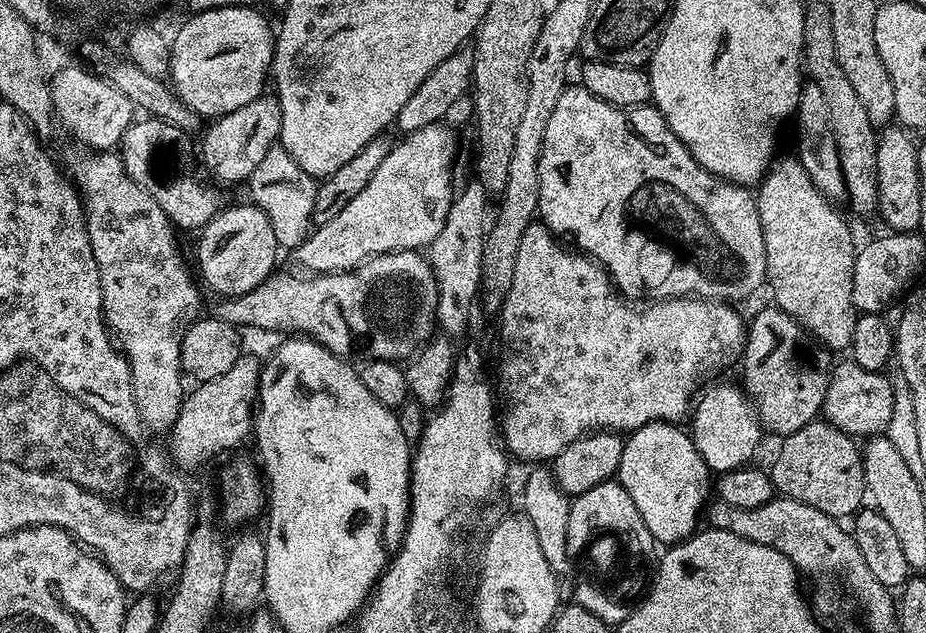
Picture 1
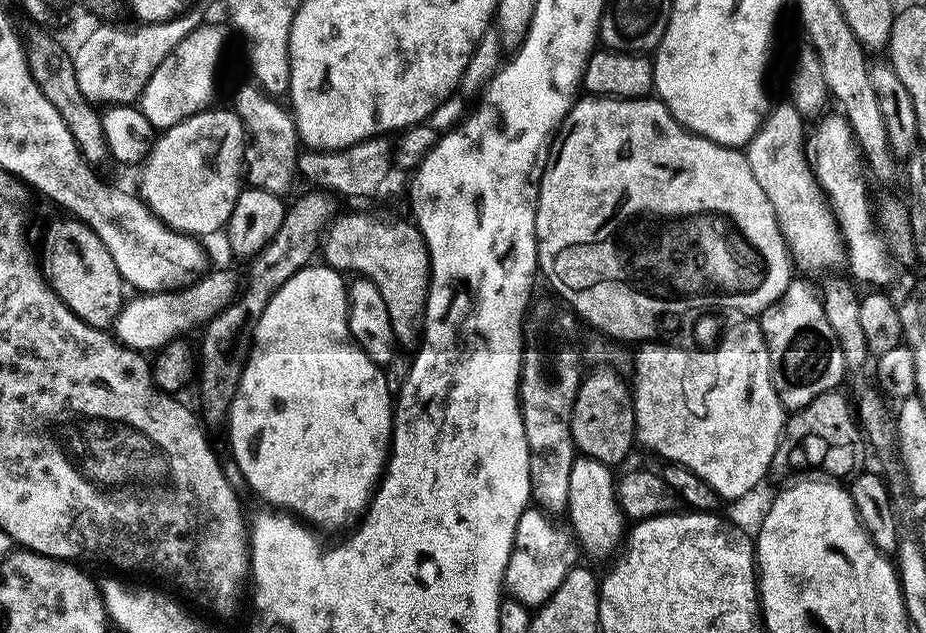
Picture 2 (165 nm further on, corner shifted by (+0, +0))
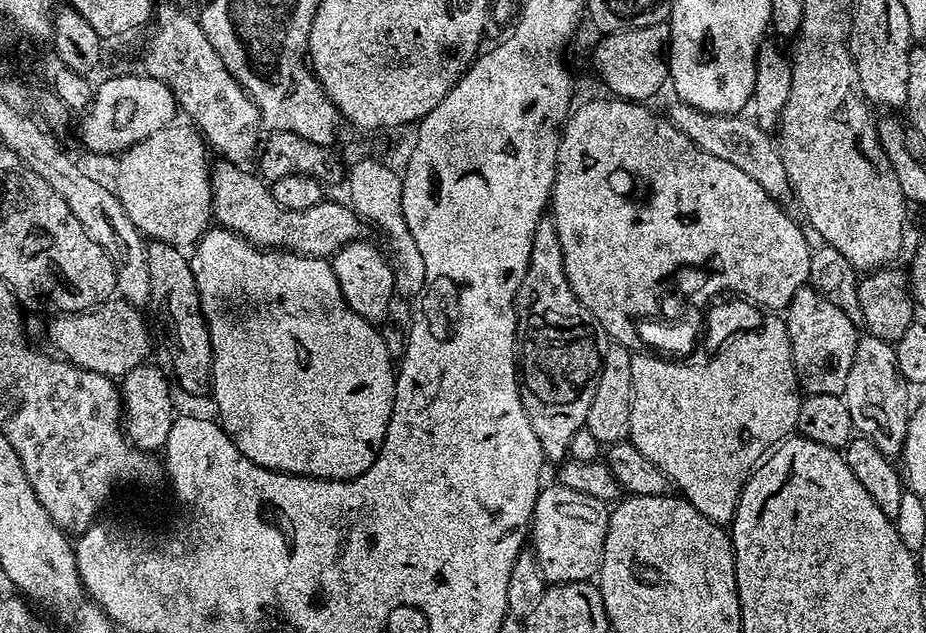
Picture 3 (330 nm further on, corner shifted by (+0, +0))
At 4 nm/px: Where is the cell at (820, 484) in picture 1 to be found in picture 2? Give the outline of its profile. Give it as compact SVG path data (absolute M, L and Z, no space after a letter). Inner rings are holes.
M833 390L826 394L818 394L814 402L805 408L797 408L785 419L784 437L780 439L778 450L772 459L771 475L784 476L791 468L813 468L813 473L823 474L828 478L851 478L857 472L865 471L864 448L866 452L866 437L854 415L854 408L848 405L848 400L843 396L843 391Z

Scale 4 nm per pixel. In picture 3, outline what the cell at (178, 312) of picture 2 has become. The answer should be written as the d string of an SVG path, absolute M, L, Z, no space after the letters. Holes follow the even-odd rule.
M119 298L108 299L86 312L57 315L57 320L52 324L55 351L86 372L122 378L149 359L148 328L140 315L141 309Z

